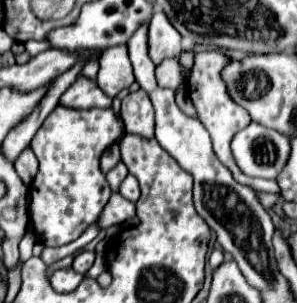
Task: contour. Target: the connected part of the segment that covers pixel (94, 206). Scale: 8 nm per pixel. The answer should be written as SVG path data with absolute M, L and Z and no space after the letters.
M56 107L46 121L42 123L42 127L38 129L38 133L32 139L30 149L34 151L40 167L38 167L38 175L34 177L32 185L30 185L30 207L28 207L28 215L30 215L30 223L28 223L28 231L34 235L36 243L44 245L44 247L60 247L66 245L74 239L78 239L88 225L92 225L104 205L108 203L110 197L110 187L106 183L104 173L100 171L100 157L102 153L118 139L122 131L122 123L116 119L112 109L68 109L68 107Z

